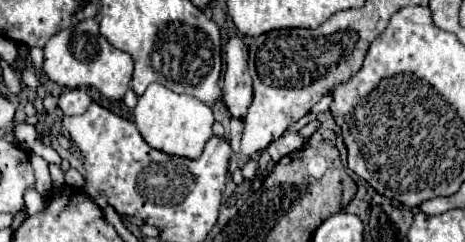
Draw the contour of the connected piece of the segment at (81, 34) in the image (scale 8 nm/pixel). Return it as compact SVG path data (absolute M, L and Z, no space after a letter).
M86 19L70 29L56 33L44 47L44 73L60 87L94 87L104 97L120 101L130 89L132 57L126 51L112 47L98 31L96 19Z

